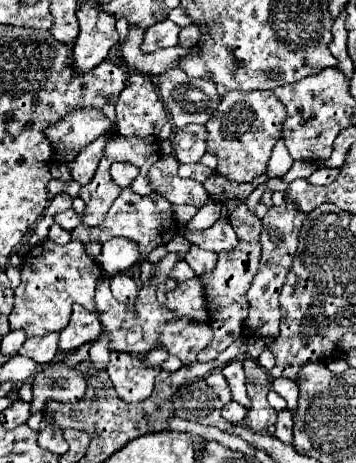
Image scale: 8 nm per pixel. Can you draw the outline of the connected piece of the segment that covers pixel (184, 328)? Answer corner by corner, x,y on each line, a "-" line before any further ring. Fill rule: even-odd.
169,252
157,264
153,264
151,284
141,286
137,304
133,304
133,306
117,304
117,300
113,300
113,294
109,290
109,280
107,278
99,280
97,294
95,294
95,304
97,304
97,310
103,314
103,330
107,330
111,334
109,350
123,350
123,352
129,352
129,354
137,356
137,354
147,354
151,348
161,344
169,350
169,354
179,356
183,364
193,364
197,360
197,352
201,352
211,340
209,324
193,324
193,320
177,320
165,306
159,306
157,300
155,300
157,286
163,280
167,280
169,272
173,270
173,266
179,260
181,260
181,254

